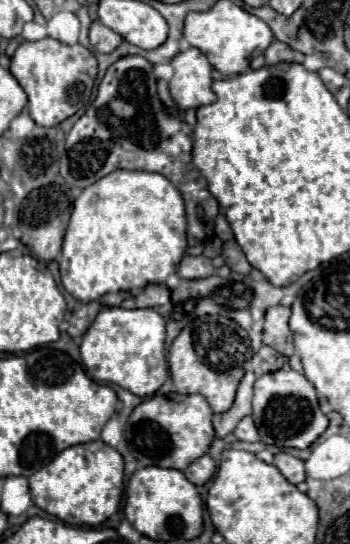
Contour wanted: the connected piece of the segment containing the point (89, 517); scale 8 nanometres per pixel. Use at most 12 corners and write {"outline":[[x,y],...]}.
{"outline":[[64,449],[28,479],[36,507],[96,527],[120,507],[124,459]]}

